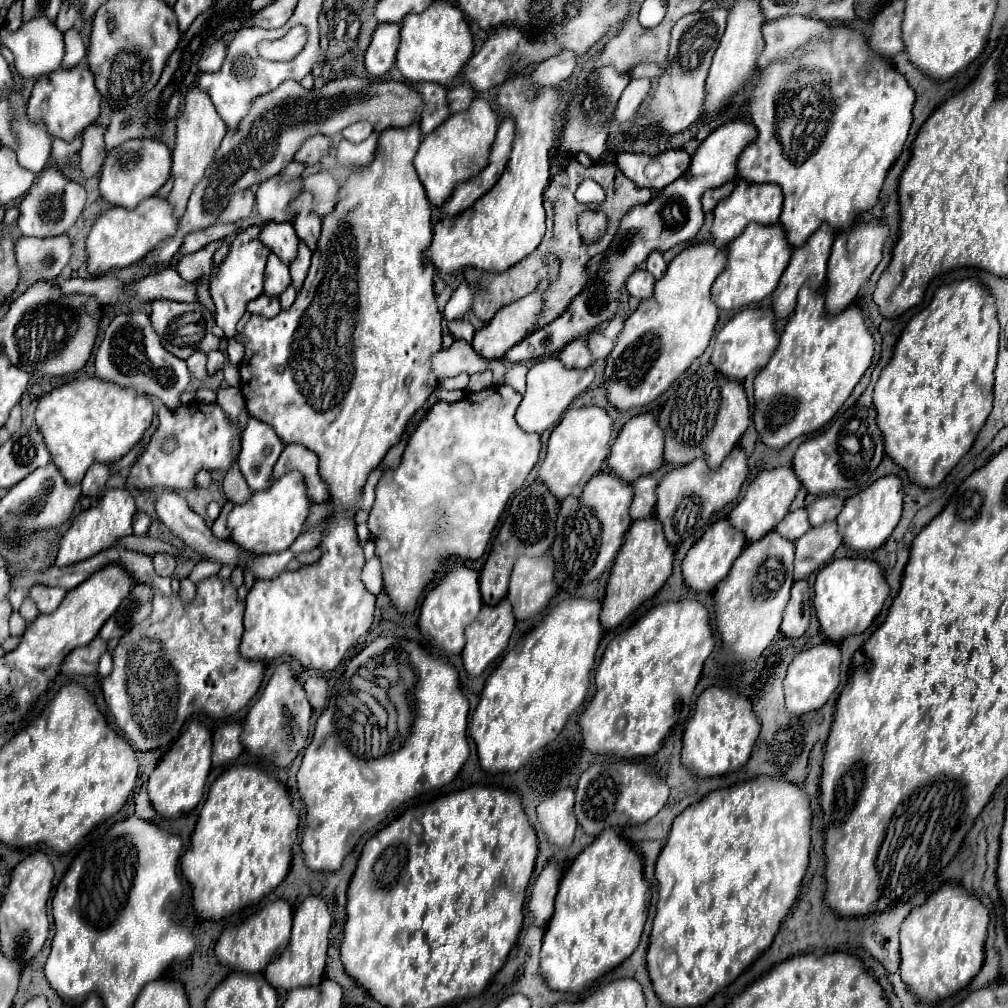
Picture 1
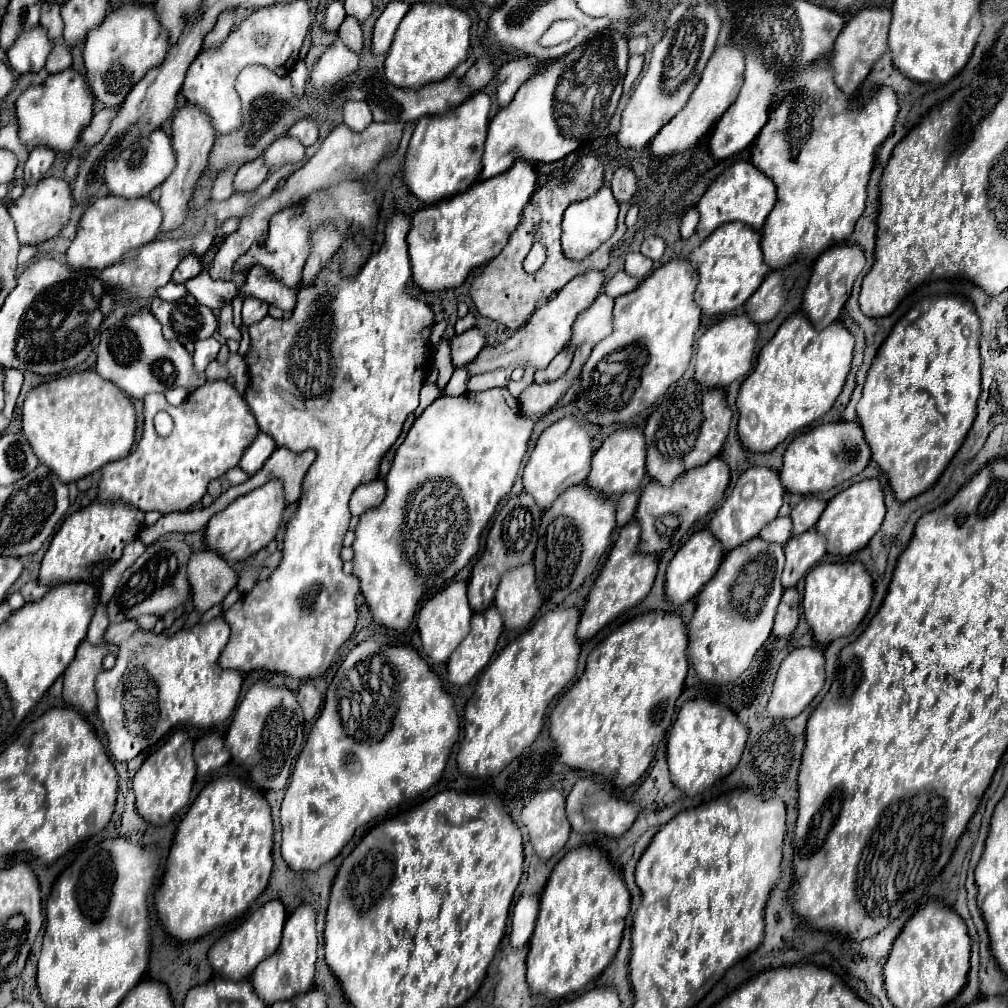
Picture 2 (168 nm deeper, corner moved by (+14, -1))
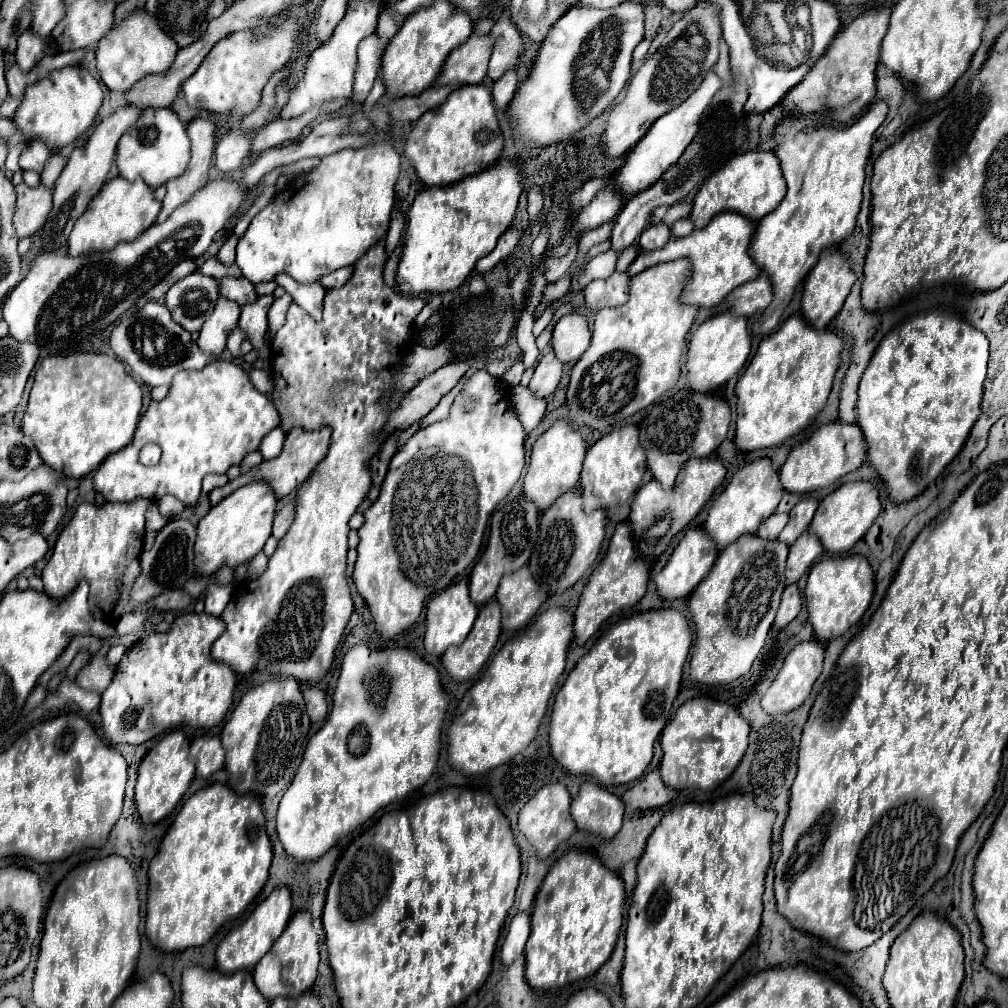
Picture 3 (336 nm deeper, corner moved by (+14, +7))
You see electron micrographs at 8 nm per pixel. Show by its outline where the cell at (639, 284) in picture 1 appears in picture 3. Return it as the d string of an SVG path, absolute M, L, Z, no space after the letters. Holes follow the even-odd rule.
M666 224L648 226L640 236L640 248L642 250L656 250L662 248L670 238L670 228Z

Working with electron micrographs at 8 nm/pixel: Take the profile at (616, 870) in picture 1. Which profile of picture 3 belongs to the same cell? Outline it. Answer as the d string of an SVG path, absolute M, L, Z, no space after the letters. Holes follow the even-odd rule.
M570 850L550 868L536 894L530 916L532 932L526 942L526 982L532 990L560 990L598 972L616 946L622 926L622 896L622 878L590 852Z

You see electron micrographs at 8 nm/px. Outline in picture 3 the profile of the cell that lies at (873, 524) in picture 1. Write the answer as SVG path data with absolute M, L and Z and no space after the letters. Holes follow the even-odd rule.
M848 482L836 488L820 502L808 530L814 532L818 540L822 540L822 546L828 552L840 554L840 552L848 552L866 534L866 530L874 524L878 514L880 514L878 490L870 482Z

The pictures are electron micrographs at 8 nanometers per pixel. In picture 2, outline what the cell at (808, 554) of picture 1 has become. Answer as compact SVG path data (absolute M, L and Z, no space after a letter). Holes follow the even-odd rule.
M810 528L802 536L792 536L784 544L784 554L786 564L782 572L782 586L792 588L826 554L826 540L816 532L816 528Z

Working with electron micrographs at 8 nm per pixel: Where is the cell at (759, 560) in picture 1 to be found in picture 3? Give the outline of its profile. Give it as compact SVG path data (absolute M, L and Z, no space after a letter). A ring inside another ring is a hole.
M742 536L720 552L714 568L696 586L688 602L696 628L696 642L690 656L690 678L694 682L730 684L750 670L766 644L780 596L786 588L782 580L786 556L786 544L758 536Z

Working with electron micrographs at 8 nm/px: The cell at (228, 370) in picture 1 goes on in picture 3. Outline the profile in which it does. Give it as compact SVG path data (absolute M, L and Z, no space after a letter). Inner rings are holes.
M278 274L274 280L310 316L314 316L314 318L320 318L322 316L322 300L326 296L326 288L322 288L322 284L300 284L292 276L286 276L286 274Z

